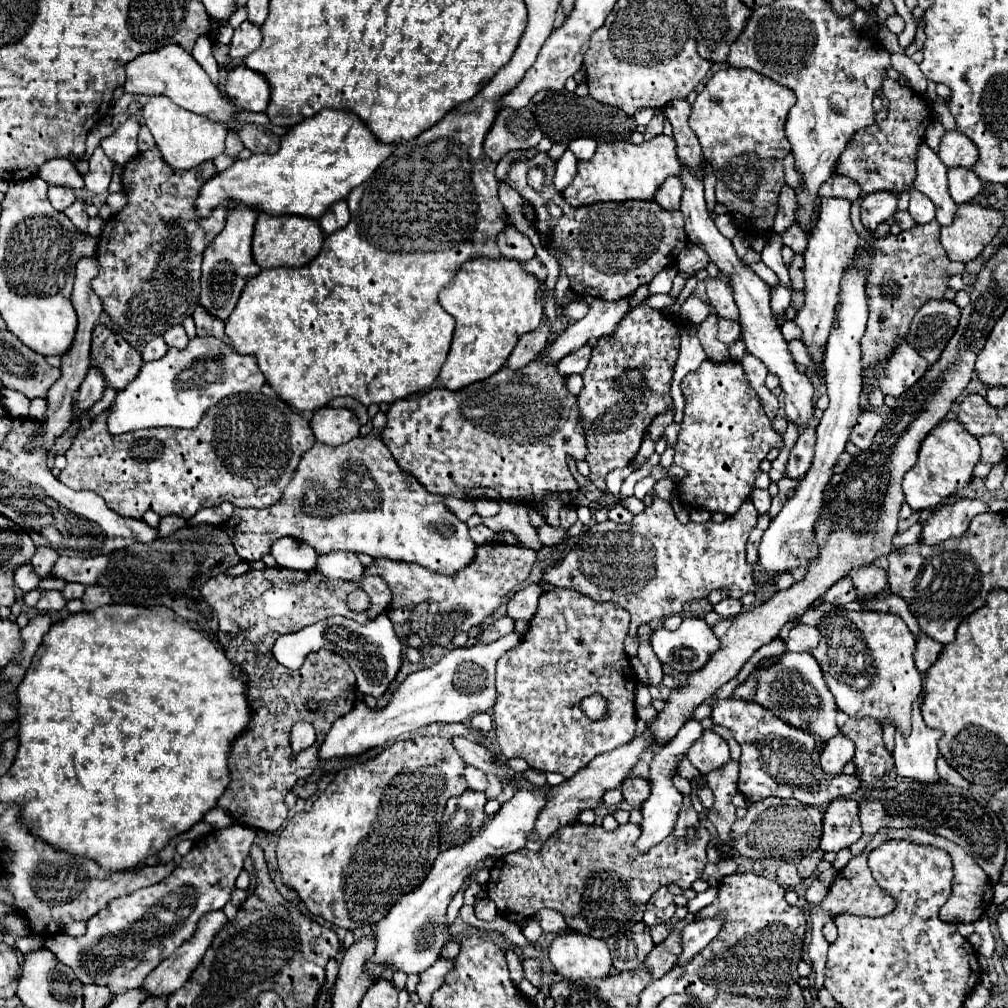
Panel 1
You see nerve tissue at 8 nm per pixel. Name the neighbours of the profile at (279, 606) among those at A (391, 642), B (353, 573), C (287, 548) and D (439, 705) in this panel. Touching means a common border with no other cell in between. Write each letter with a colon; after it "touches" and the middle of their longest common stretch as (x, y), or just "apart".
A: touches (309, 653)
B: touches (335, 578)
C: touches (295, 569)
D: touches (330, 728)

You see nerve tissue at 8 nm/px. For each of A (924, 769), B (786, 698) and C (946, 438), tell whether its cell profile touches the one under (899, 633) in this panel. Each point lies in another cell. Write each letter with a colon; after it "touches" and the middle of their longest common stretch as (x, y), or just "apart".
A: touches (911, 719)
B: touches (824, 680)
C: apart

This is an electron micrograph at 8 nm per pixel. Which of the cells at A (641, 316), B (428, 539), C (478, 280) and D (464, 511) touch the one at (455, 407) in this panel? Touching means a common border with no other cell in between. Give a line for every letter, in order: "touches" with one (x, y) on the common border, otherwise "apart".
A: touches (582, 428)
B: touches (398, 464)
C: touches (474, 382)
D: touches (456, 497)

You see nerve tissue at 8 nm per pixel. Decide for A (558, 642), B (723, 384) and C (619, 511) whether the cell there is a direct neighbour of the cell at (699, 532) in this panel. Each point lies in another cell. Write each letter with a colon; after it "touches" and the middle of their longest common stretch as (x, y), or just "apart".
A: touches (601, 602)
B: touches (738, 508)
C: touches (621, 522)

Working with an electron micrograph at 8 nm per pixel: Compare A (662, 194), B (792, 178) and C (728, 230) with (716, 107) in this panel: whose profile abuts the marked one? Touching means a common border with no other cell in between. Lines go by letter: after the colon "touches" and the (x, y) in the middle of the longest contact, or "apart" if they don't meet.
A: apart
B: touches (783, 167)
C: touches (734, 221)

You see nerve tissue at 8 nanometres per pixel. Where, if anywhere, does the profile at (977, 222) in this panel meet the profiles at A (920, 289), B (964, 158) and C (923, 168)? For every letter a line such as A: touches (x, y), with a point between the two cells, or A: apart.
A: touches (945, 251)
B: apart
C: touches (952, 218)

